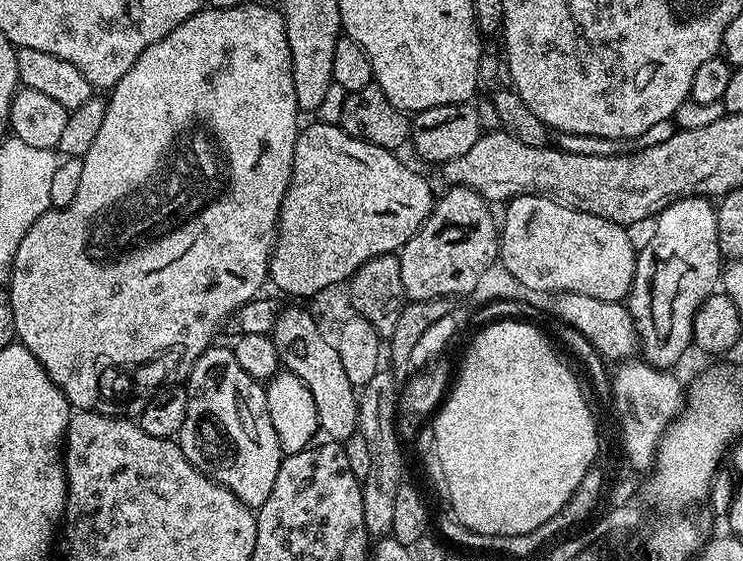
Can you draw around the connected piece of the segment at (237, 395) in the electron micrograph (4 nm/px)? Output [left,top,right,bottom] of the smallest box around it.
[178,347,282,510]

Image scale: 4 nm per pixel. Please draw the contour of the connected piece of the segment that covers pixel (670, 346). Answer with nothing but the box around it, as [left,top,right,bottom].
[626,194,724,370]

